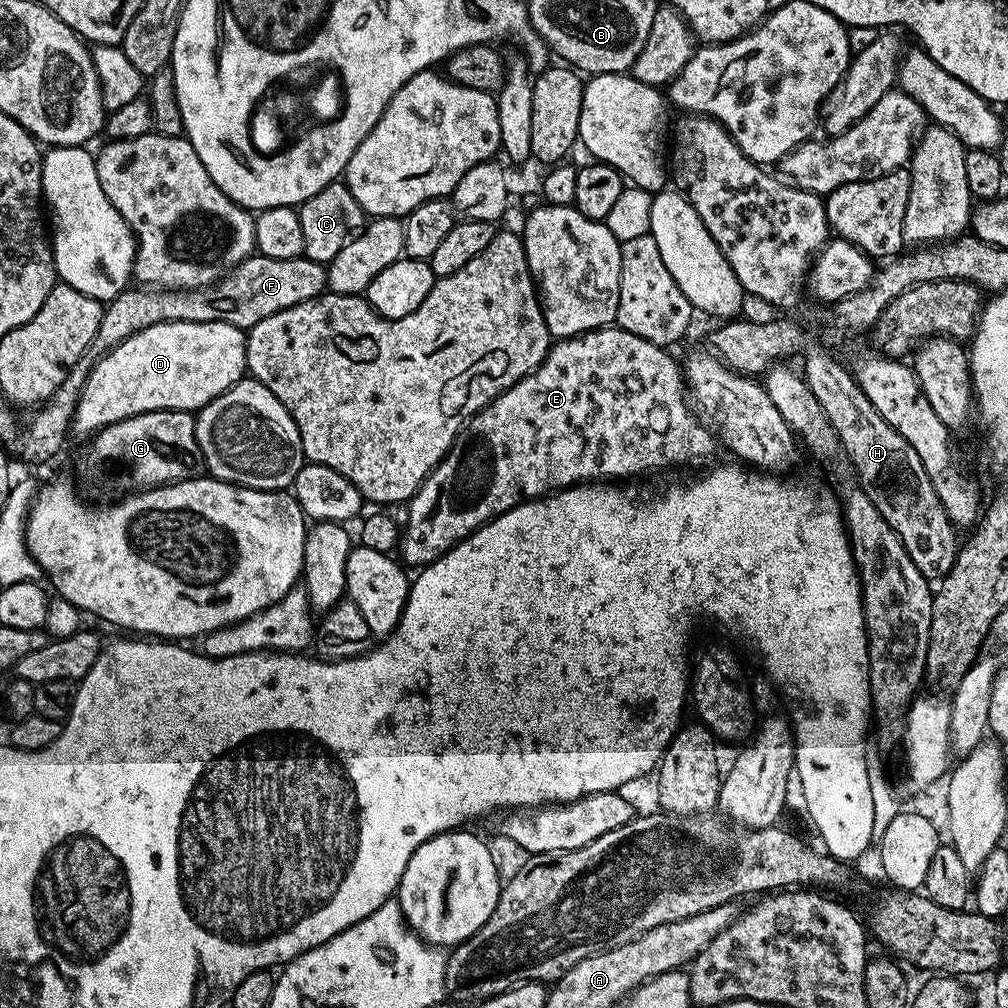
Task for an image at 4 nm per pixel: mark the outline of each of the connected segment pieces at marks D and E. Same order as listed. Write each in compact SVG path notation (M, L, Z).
M179 320L146 326L146 330L126 338L93 363L84 389L80 392L80 401L76 403L76 412L72 415L71 431L88 438L108 424L122 422L143 412L174 410L195 413L228 388L233 388L239 380L245 379L247 366L245 329L233 324L221 320L214 322Z
M618 326L596 328L593 332L584 332L580 336L557 339L548 349L544 361L529 376L523 376L518 383L510 386L502 395L495 396L483 410L474 413L468 419L468 423L460 429L456 441L452 443L448 453L440 459L434 471L425 478L420 489L412 495L411 500L407 501L408 518L403 521L400 533L399 559L409 569L419 570L425 564L433 564L439 556L449 552L458 541L465 540L470 533L476 532L482 525L490 523L495 516L501 516L503 512L525 504L527 500L538 500L542 496L578 484L624 482L620 480L626 479L627 476L640 476L643 472L660 472L663 468L680 468L683 464L690 463L691 460L704 460L707 456L714 455L716 446L718 448L717 437L711 428L702 423L700 417L690 407L681 365L668 352L671 351L665 350L661 345L650 342L646 338L638 338L638 334L630 334L630 330L622 330Z

